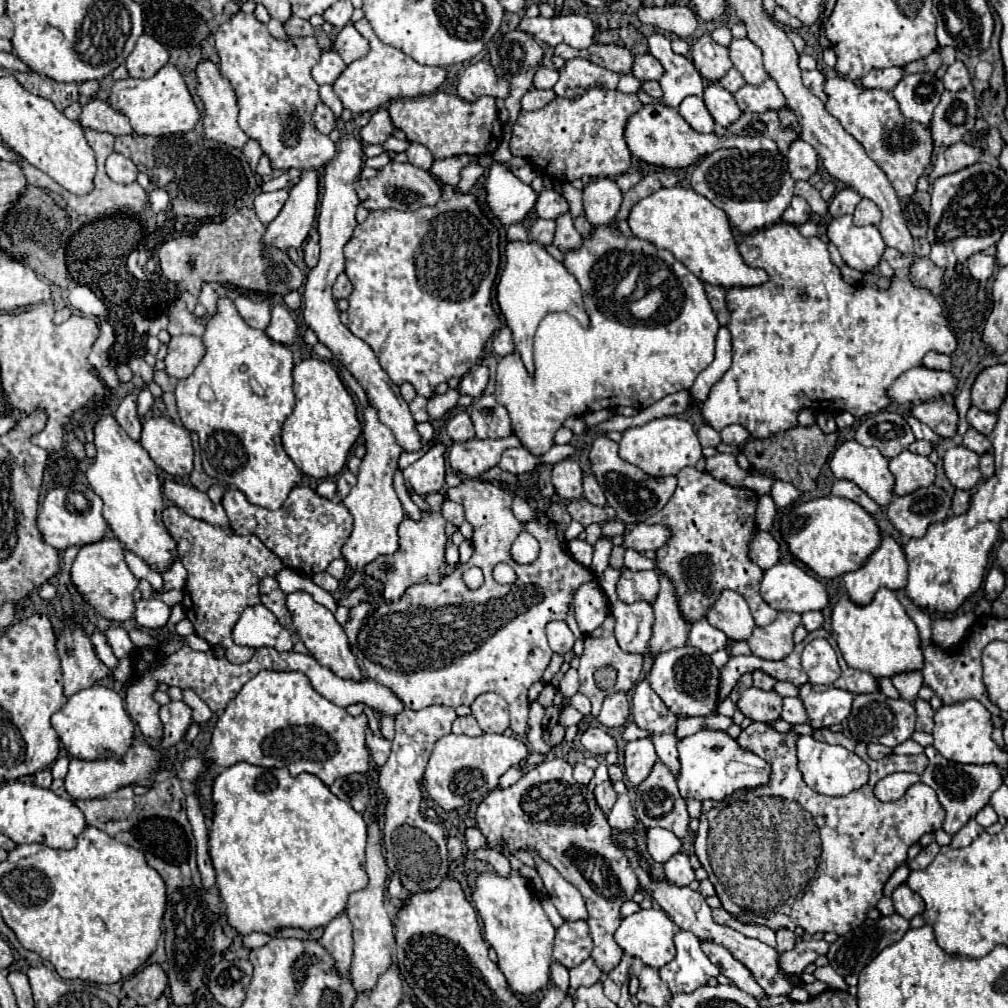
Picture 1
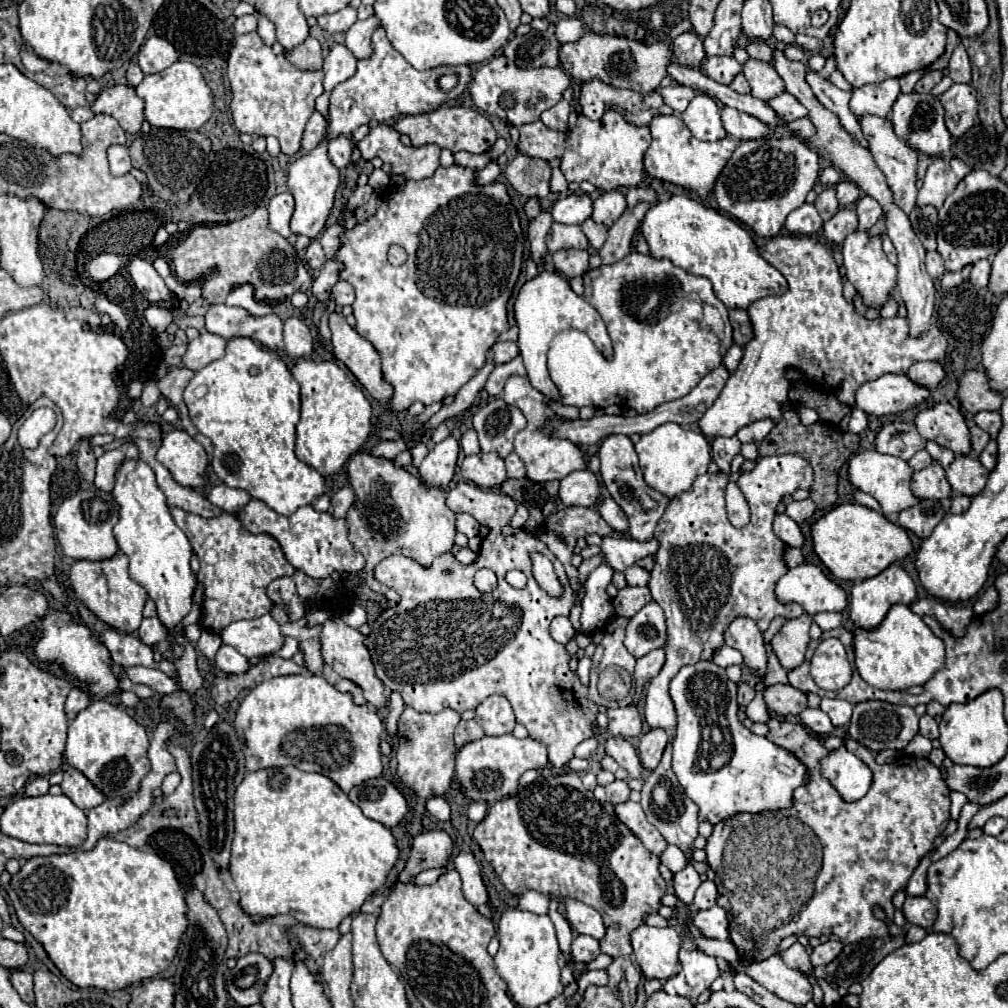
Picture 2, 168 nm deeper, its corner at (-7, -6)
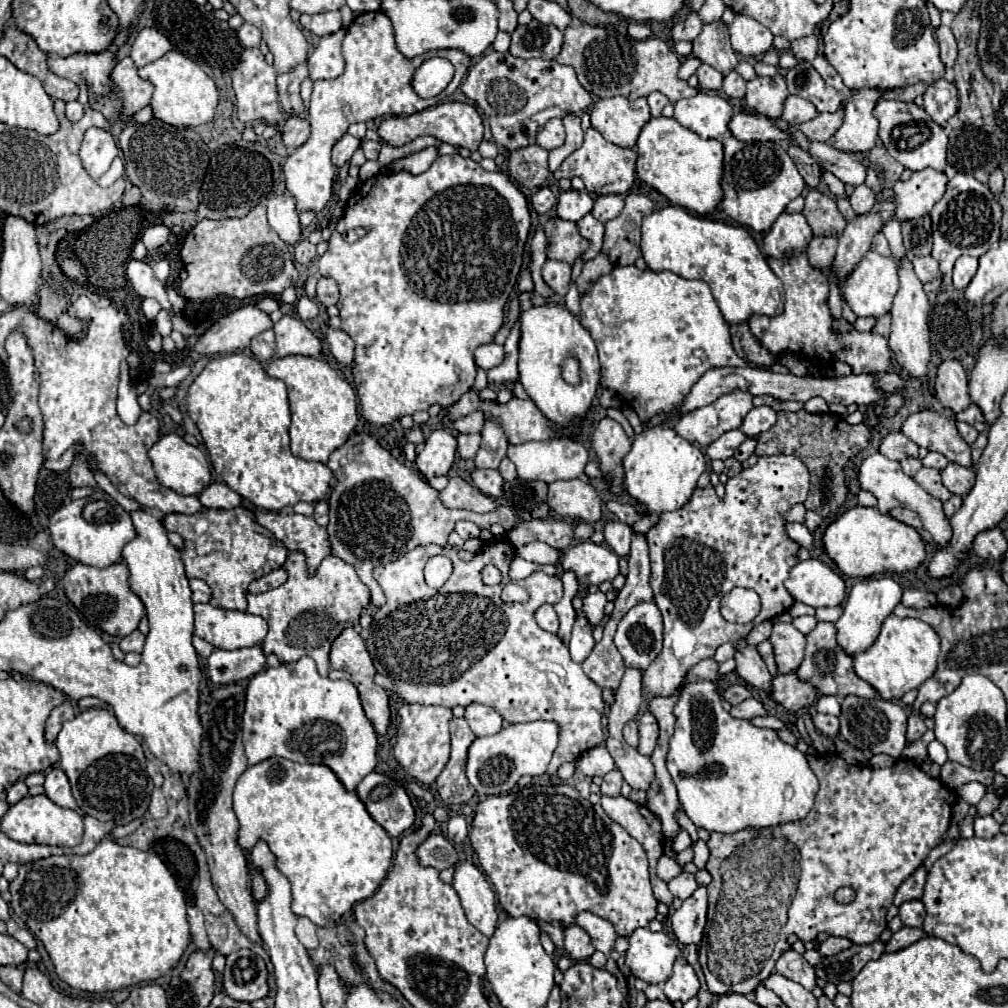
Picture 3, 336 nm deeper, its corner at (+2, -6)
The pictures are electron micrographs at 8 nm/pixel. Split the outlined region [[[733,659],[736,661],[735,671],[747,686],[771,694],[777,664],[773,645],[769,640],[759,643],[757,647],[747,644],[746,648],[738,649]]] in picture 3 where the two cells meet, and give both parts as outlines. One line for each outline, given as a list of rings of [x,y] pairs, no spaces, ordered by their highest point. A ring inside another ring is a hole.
[[[767,640],[762,643],[759,643],[756,647],[756,650],[762,657],[766,668],[768,668],[769,673],[775,676],[777,675],[777,664],[775,663],[775,656],[772,643]]]
[[[747,644],[746,648],[738,649],[733,659],[736,661],[735,671],[747,686],[771,694],[773,675],[769,673],[756,647]]]

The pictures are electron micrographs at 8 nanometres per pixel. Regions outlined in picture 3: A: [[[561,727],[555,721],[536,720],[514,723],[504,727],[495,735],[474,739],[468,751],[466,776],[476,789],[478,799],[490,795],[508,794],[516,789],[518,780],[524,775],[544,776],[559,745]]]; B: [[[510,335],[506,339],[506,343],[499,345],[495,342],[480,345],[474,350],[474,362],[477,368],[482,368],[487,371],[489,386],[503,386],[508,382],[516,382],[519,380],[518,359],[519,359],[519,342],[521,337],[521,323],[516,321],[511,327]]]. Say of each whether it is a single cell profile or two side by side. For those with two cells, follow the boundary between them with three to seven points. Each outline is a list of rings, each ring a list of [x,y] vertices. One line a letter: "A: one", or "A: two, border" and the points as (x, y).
A: one
B: two, border (504, 346), (504, 357), (501, 362), (487, 371)

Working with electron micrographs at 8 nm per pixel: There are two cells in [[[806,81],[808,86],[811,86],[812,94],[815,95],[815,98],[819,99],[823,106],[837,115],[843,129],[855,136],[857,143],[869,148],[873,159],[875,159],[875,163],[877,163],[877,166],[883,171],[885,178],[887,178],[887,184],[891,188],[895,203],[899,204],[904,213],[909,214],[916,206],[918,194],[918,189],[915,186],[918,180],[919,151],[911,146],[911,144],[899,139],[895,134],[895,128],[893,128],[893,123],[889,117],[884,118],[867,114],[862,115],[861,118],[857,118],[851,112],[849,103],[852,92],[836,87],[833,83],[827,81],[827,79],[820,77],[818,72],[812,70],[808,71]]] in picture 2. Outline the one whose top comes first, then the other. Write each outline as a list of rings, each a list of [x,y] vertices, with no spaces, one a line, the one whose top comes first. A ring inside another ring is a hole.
[[[812,70],[808,71],[806,81],[808,86],[811,86],[815,98],[837,115],[843,129],[855,136],[857,143],[863,145],[863,147],[868,147],[867,140],[864,139],[863,132],[860,130],[859,118],[851,112],[849,101],[852,92],[836,87],[827,79],[820,77],[818,72]]]
[[[862,115],[859,118],[860,130],[863,137],[867,140],[869,151],[875,159],[875,163],[887,178],[887,184],[891,188],[895,203],[903,209],[904,213],[911,212],[916,206],[918,189],[916,186],[918,180],[917,170],[919,168],[919,151],[906,141],[902,141],[895,134],[895,128],[890,118],[879,117],[877,115]]]

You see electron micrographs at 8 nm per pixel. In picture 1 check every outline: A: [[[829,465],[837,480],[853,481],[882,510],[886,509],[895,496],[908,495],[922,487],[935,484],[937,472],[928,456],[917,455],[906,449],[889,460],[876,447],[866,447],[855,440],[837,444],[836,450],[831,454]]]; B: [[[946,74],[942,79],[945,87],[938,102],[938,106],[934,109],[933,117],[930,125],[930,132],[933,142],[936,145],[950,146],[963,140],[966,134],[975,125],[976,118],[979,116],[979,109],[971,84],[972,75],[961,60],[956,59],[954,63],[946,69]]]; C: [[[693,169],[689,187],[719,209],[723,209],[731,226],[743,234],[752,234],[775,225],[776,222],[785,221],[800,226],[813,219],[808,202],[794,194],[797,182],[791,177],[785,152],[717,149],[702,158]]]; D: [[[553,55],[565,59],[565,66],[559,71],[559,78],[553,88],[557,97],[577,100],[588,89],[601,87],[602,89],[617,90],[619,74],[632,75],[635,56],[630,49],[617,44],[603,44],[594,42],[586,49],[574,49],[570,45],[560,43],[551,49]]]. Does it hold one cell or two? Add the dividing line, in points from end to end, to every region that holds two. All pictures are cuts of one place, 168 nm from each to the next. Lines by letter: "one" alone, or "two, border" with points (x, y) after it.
A: two, border (889, 460), (888, 467), (894, 478), (892, 492), (895, 495)
B: two, border (945, 90), (954, 91), (966, 88), (972, 91)
C: two, border (795, 196), (781, 213), (781, 220)
D: two, border (566, 61), (569, 58), (584, 58), (618, 74)

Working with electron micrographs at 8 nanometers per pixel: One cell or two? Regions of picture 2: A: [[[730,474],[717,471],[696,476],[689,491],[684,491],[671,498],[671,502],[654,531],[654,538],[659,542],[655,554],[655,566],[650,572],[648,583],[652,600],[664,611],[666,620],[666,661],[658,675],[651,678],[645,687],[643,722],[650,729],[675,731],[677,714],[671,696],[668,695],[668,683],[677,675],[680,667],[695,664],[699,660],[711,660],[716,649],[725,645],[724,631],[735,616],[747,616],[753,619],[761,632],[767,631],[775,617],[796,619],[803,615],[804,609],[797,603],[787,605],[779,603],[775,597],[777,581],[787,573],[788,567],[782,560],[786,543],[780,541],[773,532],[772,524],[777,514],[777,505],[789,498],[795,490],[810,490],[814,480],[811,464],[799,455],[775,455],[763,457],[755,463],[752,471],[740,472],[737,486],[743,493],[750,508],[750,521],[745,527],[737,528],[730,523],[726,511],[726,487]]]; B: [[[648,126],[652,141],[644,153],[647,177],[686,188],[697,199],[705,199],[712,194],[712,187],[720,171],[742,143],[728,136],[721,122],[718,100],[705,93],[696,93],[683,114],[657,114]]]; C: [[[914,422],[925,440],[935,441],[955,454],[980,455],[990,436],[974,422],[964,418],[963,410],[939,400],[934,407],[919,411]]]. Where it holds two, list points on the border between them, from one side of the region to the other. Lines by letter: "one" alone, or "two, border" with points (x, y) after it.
A: one
B: two, border (680, 114), (679, 116), (688, 130), (700, 140), (713, 141), (727, 136)
C: two, border (967, 419), (966, 423), (972, 453)

